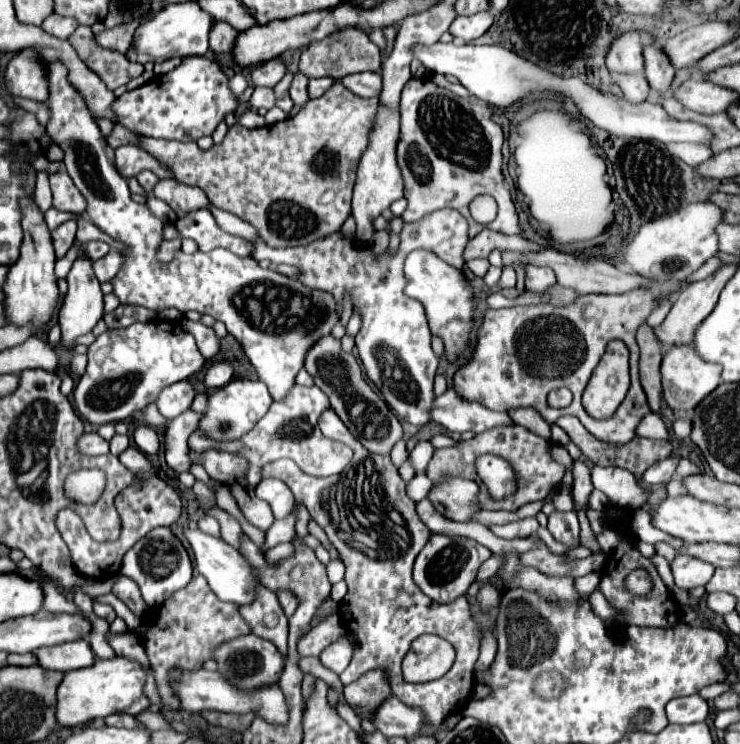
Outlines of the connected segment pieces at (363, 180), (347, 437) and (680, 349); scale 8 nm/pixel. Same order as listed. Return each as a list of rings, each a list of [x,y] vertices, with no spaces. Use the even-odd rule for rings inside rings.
[[[379,105],[375,131],[369,137],[369,147],[365,155],[361,157],[359,171],[357,171],[357,183],[353,189],[353,219],[357,223],[357,239],[373,239],[375,227],[373,221],[389,209],[389,205],[403,197],[403,183],[401,183],[401,171],[395,161],[395,145],[399,139],[399,113],[391,113],[389,109]]]
[[[325,411],[325,415],[321,415],[319,427],[325,437],[343,441],[353,449],[353,461],[345,471],[329,479],[299,479],[299,467],[293,461],[277,461],[265,467],[263,477],[275,477],[287,483],[295,495],[295,503],[305,505],[309,515],[325,529],[329,541],[337,547],[341,561],[347,567],[345,581],[349,591],[341,601],[341,615],[359,649],[339,677],[343,683],[351,683],[373,667],[385,667],[385,671],[389,671],[393,695],[409,707],[421,707],[433,723],[441,723],[449,715],[457,713],[473,695],[473,667],[479,657],[479,643],[473,639],[473,627],[465,629],[463,625],[471,615],[469,603],[465,597],[457,597],[451,603],[439,605],[415,585],[411,577],[413,559],[419,555],[421,547],[425,547],[431,531],[419,521],[415,503],[405,495],[405,483],[401,481],[391,457],[369,453],[333,411]],[[401,592],[415,599],[415,605],[408,609],[399,608],[397,598]],[[425,633],[447,639],[455,647],[455,663],[449,673],[437,681],[407,683],[401,675],[401,661],[411,643]]]
[[[695,345],[669,347],[661,363],[661,375],[663,375],[663,399],[675,411],[679,409],[691,411],[705,395],[709,395],[721,383],[721,377],[719,377],[721,367],[717,367],[717,363],[703,361],[695,351]]]

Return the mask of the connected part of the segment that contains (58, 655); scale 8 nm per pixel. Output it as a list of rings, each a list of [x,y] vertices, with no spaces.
[[[85,639],[61,643],[55,647],[41,647],[35,653],[41,667],[63,671],[63,673],[81,667],[91,667],[97,661],[97,655],[93,653],[91,645]]]

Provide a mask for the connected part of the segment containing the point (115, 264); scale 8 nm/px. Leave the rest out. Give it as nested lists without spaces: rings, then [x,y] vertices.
[[[109,251],[105,257],[93,263],[93,271],[99,283],[111,281],[121,271],[121,267],[123,267],[123,255],[119,251]]]

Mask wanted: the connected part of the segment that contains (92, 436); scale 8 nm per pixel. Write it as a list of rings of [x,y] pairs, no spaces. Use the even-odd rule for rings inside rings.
[[[83,433],[77,439],[77,449],[83,455],[103,455],[109,453],[109,443],[101,439],[97,433]]]

